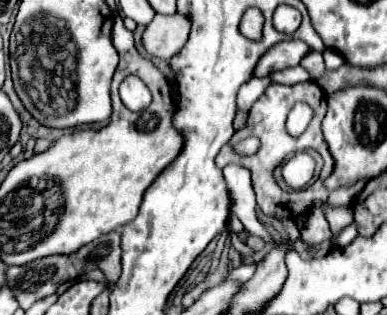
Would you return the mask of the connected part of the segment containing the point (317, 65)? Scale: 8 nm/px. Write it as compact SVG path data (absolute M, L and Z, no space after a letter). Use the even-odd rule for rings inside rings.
M309 51L309 53L303 57L303 63L301 63L301 65L311 73L313 79L317 79L317 77L325 71L325 67L323 67L323 57L321 57L319 51Z

